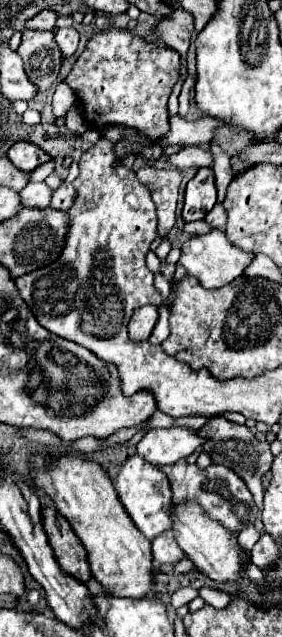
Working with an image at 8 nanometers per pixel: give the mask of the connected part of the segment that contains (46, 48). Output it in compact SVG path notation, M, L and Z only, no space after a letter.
M26 29L22 33L22 43L20 43L18 55L24 61L26 75L40 91L46 91L48 85L52 85L60 73L62 55L54 41L52 31Z

